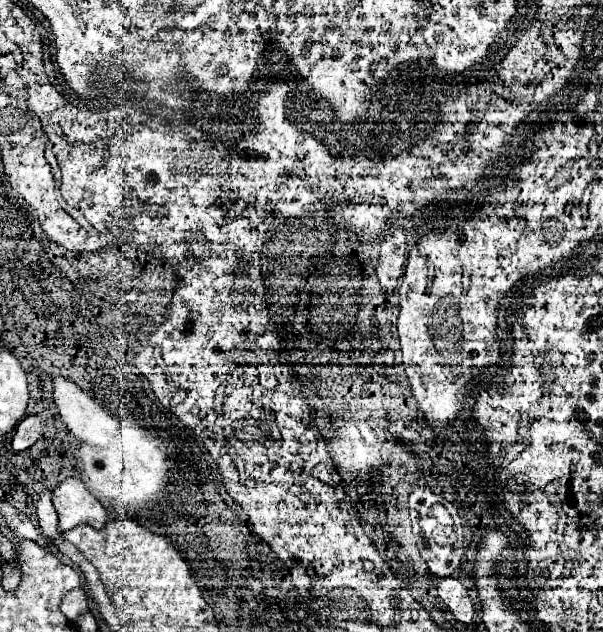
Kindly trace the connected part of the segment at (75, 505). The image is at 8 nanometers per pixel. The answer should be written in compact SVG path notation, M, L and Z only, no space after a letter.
M66 478L60 482L52 492L52 502L60 518L60 532L72 530L80 524L88 524L100 530L108 520L106 508L88 492L84 482L78 478Z

